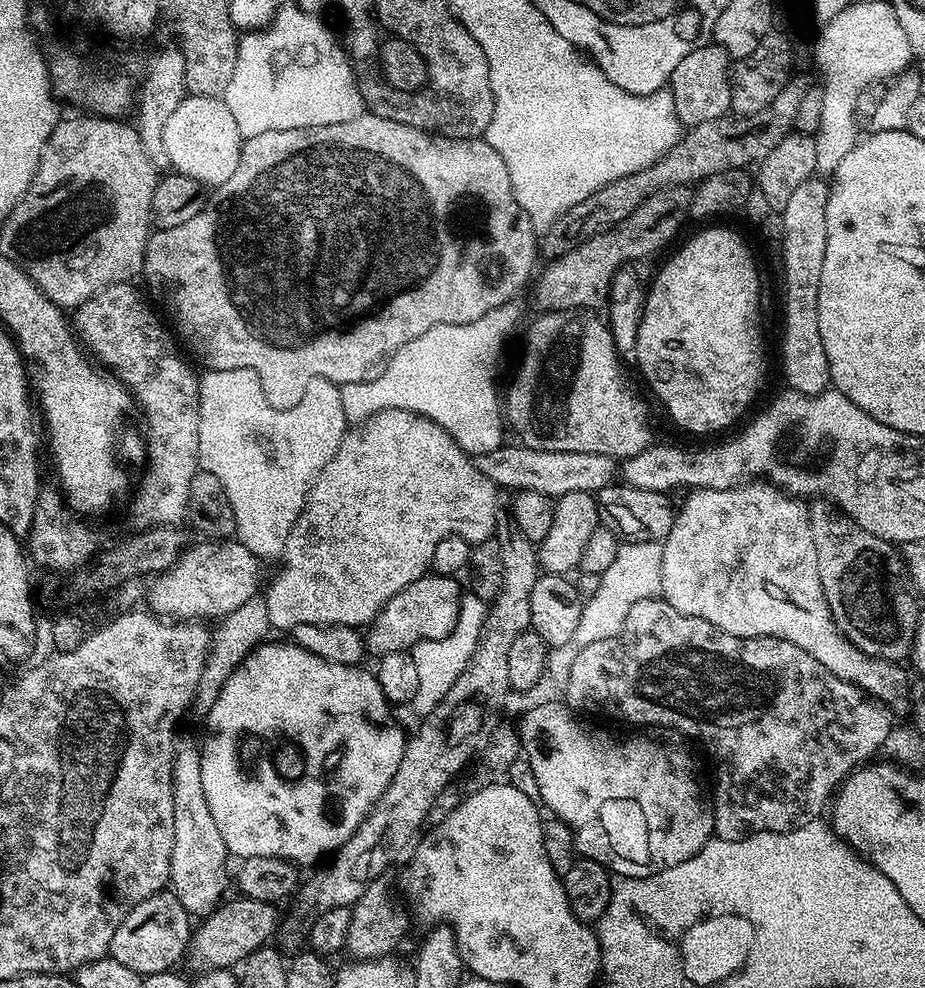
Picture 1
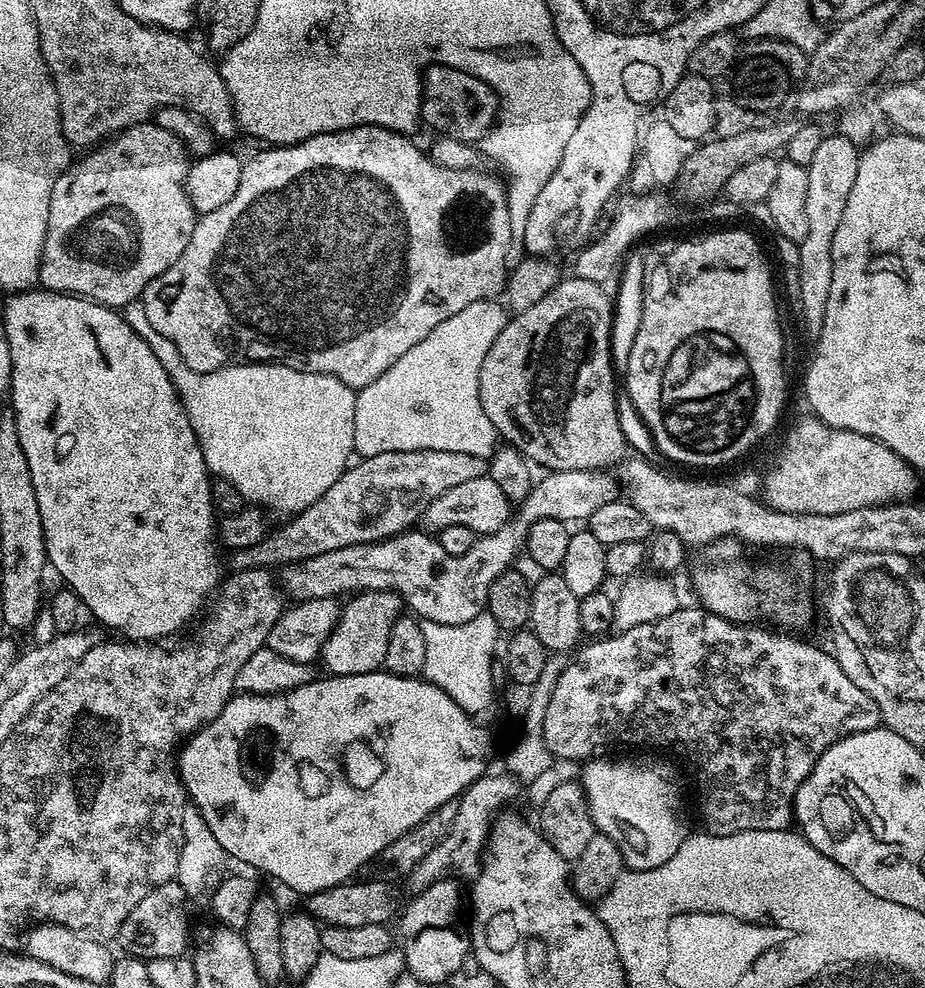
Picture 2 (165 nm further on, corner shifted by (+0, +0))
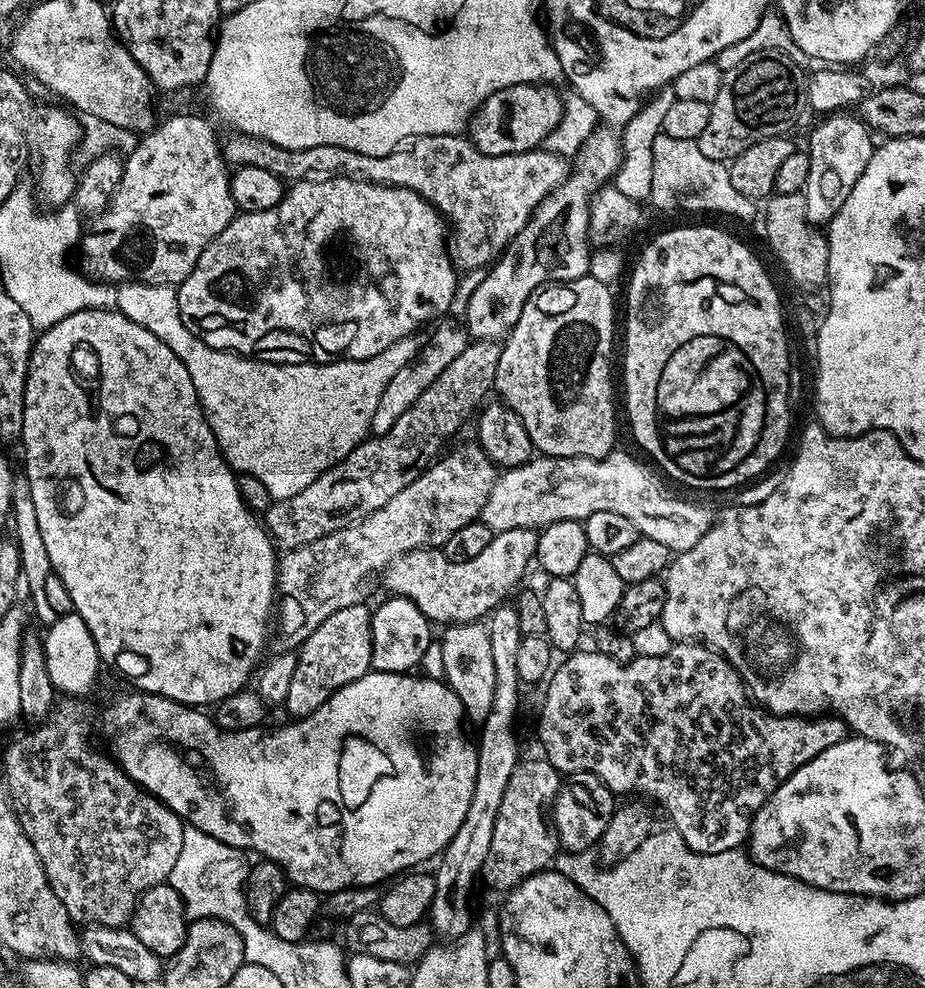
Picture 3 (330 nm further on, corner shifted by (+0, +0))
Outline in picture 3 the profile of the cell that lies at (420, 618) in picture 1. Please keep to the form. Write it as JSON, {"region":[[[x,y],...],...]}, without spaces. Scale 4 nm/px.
{"region":[[[362,603],[329,612],[299,645],[294,678],[290,678],[290,690],[282,705],[289,717],[310,715],[330,699],[333,692],[362,678],[372,668],[372,612],[368,607]]]}

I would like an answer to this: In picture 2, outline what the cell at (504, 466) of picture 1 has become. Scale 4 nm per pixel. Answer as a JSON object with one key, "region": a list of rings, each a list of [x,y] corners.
{"region":[[[414,450],[387,451],[359,459],[346,468],[338,481],[306,510],[287,519],[280,528],[263,535],[254,545],[235,548],[230,553],[230,568],[235,572],[243,569],[274,568],[289,563],[299,563],[320,553],[344,549],[346,546],[369,544],[376,540],[388,539],[407,531],[419,519],[430,501],[450,491],[454,486],[476,481],[487,475],[488,463],[483,456],[463,454],[461,451]]]}

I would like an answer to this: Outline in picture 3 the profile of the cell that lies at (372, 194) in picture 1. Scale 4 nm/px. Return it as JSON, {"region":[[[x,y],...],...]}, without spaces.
{"region":[[[334,176],[331,180],[298,180],[285,191],[284,197],[270,210],[240,212],[202,250],[194,270],[176,288],[178,310],[186,327],[206,346],[221,352],[234,352],[266,360],[269,364],[329,364],[337,360],[365,360],[382,354],[394,342],[413,335],[423,324],[439,321],[456,296],[457,269],[452,267],[450,244],[444,240],[446,220],[426,198],[409,188],[392,188],[388,184],[371,184],[369,180],[357,180],[355,176]]]}

